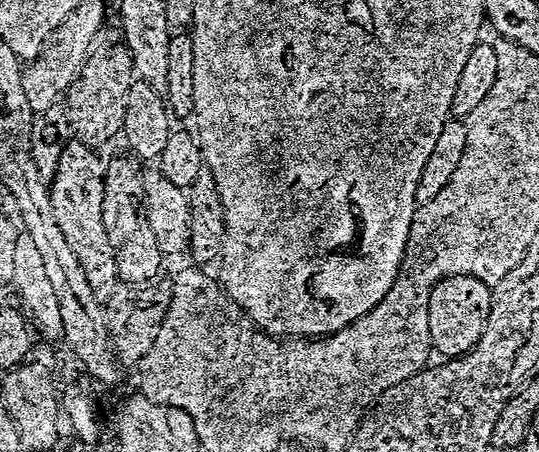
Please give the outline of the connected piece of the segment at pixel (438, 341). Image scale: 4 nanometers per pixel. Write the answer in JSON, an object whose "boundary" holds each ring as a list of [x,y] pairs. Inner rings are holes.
{"boundary":[[[452,275],[440,279],[436,287],[432,287],[432,295],[428,299],[428,331],[430,332],[430,344],[435,354],[443,353],[443,358],[462,357],[484,335],[484,323],[488,323],[490,314],[490,291],[491,286],[476,279],[472,275]]]}

